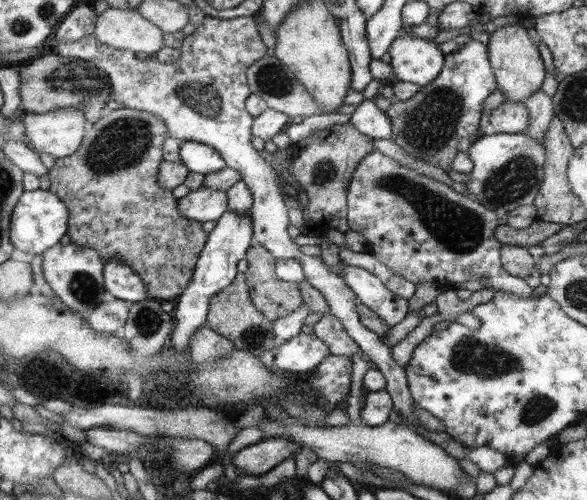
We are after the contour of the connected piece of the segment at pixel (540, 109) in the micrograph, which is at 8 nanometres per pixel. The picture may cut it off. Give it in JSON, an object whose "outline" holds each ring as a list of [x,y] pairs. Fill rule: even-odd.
{"outline":[[[536,92],[530,99],[524,100],[524,106],[531,113],[531,126],[525,131],[528,136],[544,143],[544,134],[552,122],[554,100],[544,92]]]}

